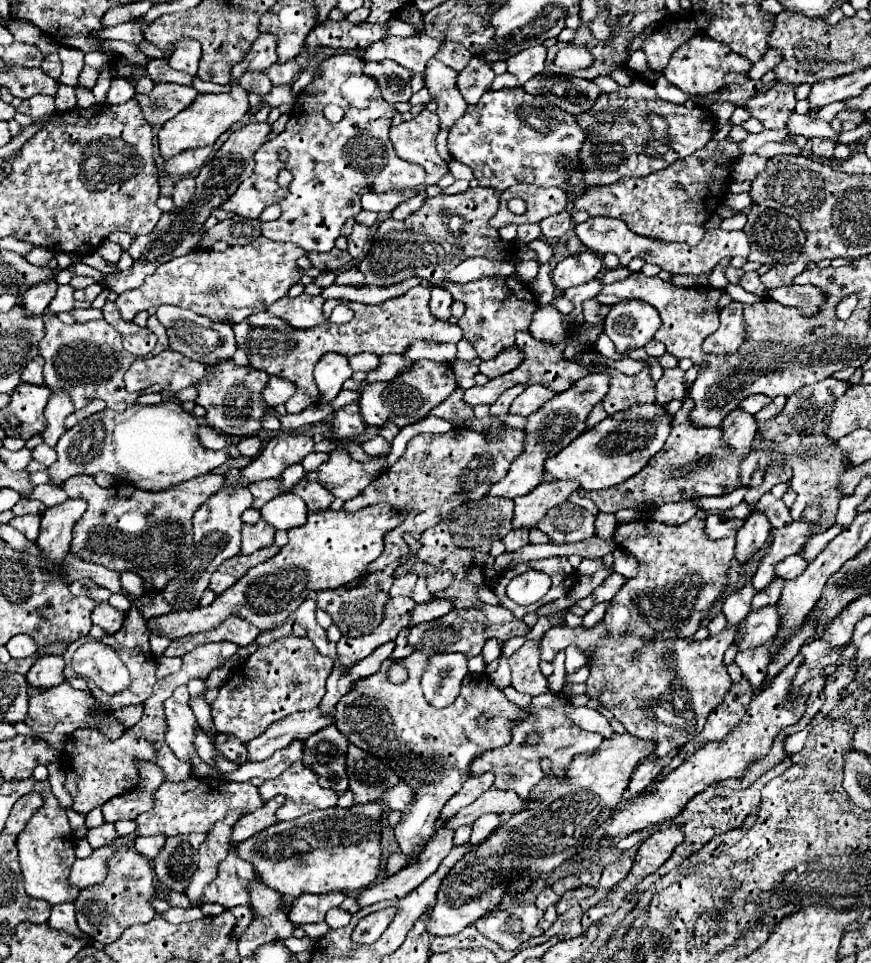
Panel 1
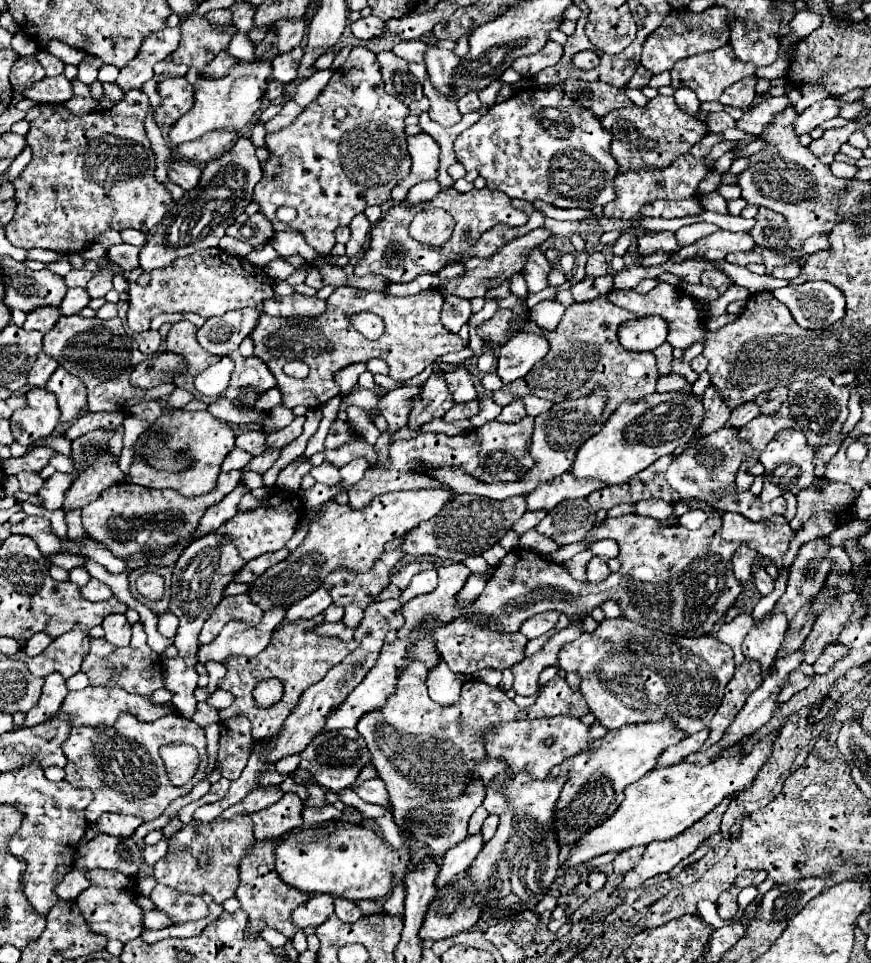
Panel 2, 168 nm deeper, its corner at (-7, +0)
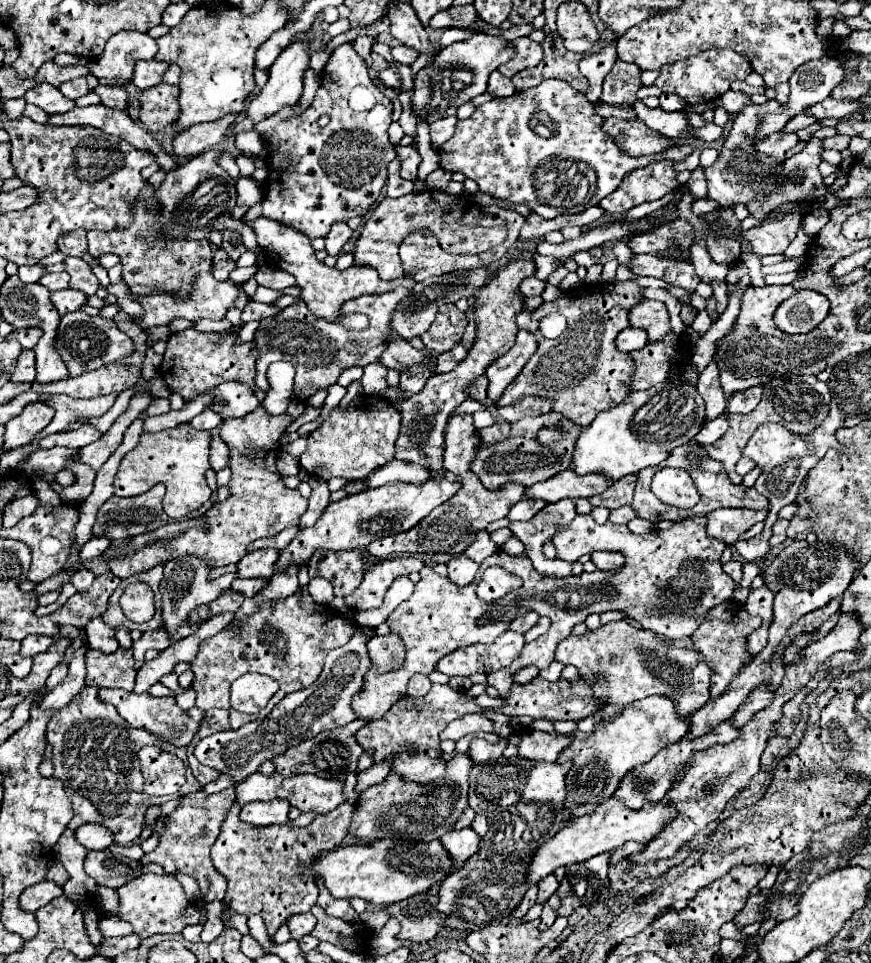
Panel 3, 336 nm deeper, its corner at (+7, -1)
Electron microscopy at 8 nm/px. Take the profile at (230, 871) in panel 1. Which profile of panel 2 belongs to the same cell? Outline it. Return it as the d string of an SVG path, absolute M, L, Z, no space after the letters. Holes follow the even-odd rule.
M235 816L233 820L215 818L209 824L193 824L195 840L191 842L189 850L169 852L165 854L155 866L153 876L157 882L171 886L179 892L195 892L195 894L209 894L217 904L223 904L227 898L235 896L235 888L239 886L239 860L245 856L245 848L255 844L253 824L249 816ZM201 854L209 854L207 870L199 868Z

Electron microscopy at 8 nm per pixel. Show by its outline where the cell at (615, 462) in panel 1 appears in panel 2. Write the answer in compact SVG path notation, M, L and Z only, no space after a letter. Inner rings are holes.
M691 388L665 394L655 392L641 400L623 402L603 424L601 432L597 432L579 448L571 472L579 478L603 480L607 486L623 484L661 456L673 454L677 448L685 446L699 430L703 416L705 410L701 398L695 396Z

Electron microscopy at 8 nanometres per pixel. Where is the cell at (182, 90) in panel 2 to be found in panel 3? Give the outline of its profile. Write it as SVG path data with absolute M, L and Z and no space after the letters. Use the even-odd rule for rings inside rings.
M159 83L141 93L139 97L139 121L149 131L161 131L179 117L179 87Z

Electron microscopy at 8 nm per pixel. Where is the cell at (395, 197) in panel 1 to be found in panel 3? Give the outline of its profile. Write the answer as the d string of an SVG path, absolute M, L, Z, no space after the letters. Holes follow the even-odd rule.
M395 157L391 163L389 163L389 179L387 179L387 185L385 185L385 191L389 197L401 197L401 195L407 195L409 191L413 191L413 181L405 181L401 175L399 175L399 169L401 169L401 159Z

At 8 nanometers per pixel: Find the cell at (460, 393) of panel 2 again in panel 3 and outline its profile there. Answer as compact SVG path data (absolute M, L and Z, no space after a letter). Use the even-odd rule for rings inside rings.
M393 337L387 345L387 351L381 355L381 363L387 369L397 369L401 373L405 369L411 369L413 365L429 365L429 357L411 347L401 337Z

